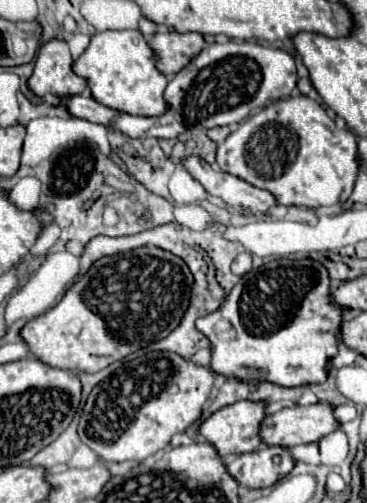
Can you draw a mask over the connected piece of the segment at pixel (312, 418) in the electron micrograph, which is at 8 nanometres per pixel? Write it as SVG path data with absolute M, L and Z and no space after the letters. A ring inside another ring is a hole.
M329 403L315 405L293 405L277 411L275 415L267 415L261 421L259 437L265 445L279 447L295 447L303 443L315 443L321 437L329 435L339 423L333 417L333 409Z

